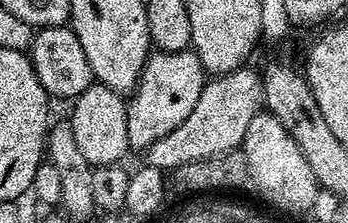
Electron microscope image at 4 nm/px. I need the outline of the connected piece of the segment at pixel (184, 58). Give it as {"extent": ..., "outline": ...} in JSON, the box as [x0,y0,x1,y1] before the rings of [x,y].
{"extent":[127,50,207,152],"outline":[[[192,50],[154,52],[145,62],[144,71],[127,105],[127,135],[132,152],[146,152],[159,139],[181,126],[198,102],[207,74],[202,61]]]}

